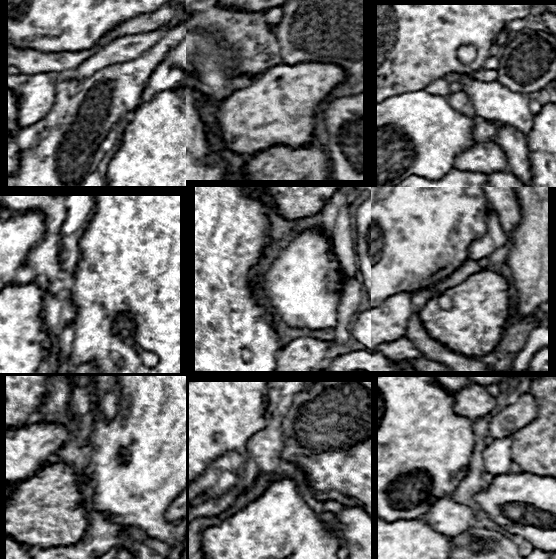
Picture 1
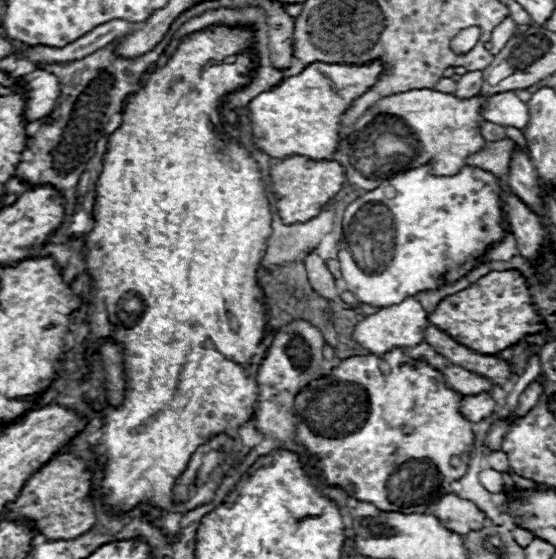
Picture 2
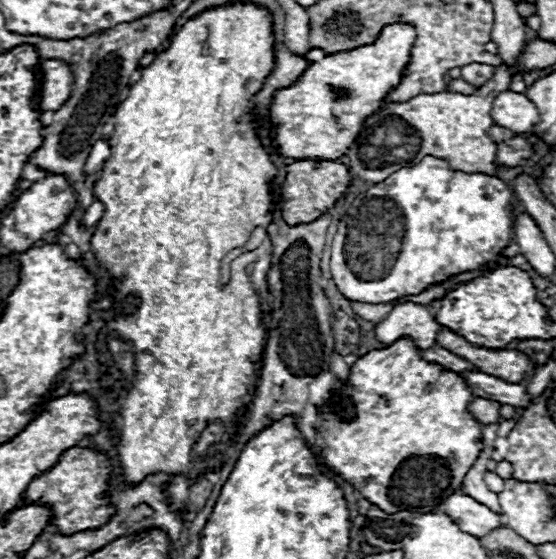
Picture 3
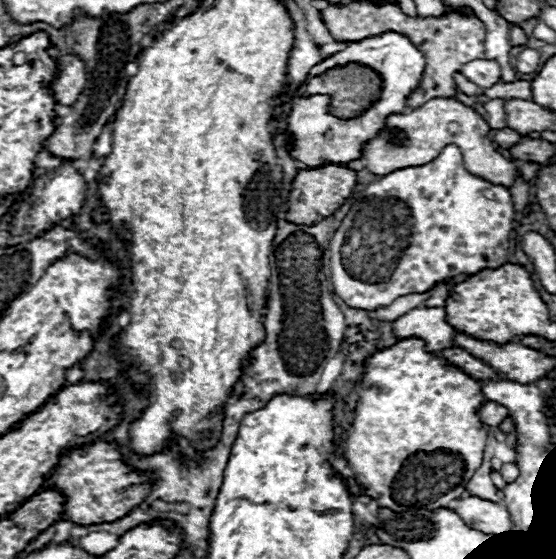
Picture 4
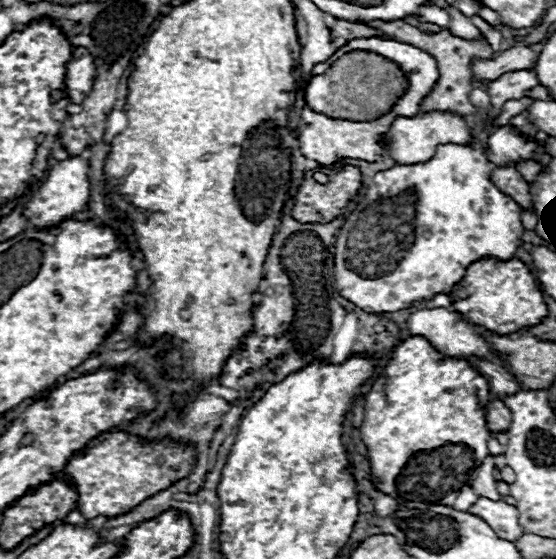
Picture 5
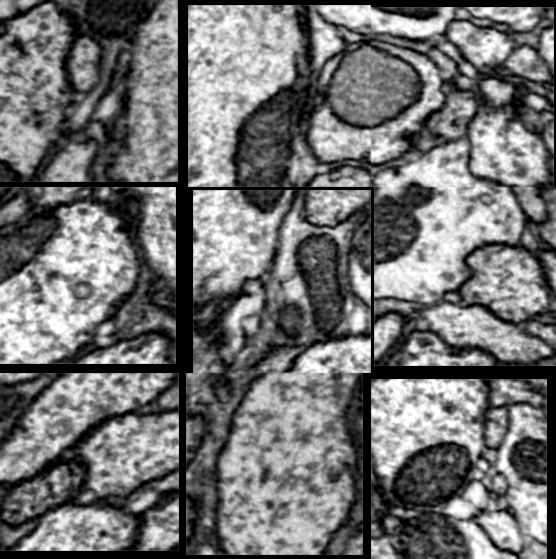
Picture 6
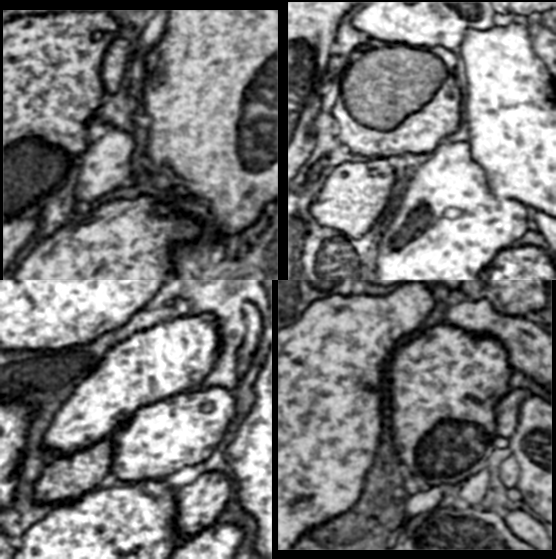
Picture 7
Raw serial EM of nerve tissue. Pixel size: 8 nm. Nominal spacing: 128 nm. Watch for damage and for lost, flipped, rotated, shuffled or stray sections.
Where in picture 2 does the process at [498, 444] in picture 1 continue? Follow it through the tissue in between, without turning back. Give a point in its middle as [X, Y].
[497, 460]

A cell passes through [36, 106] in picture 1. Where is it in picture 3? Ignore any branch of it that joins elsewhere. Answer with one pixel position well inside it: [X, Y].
[58, 81]

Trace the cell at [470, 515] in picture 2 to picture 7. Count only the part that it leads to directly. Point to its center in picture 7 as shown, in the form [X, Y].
[528, 529]

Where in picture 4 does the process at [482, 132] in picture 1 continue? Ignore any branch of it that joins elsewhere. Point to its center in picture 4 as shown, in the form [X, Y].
[505, 138]

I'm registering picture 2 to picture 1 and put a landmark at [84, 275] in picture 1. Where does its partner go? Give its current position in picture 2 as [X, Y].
[89, 265]

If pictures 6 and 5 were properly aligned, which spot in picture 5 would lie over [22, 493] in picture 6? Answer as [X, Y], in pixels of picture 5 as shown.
[29, 501]

